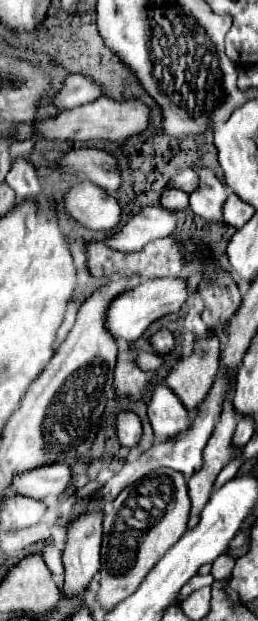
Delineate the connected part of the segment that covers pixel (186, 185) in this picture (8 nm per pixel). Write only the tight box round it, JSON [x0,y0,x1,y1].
[170,168,200,194]

